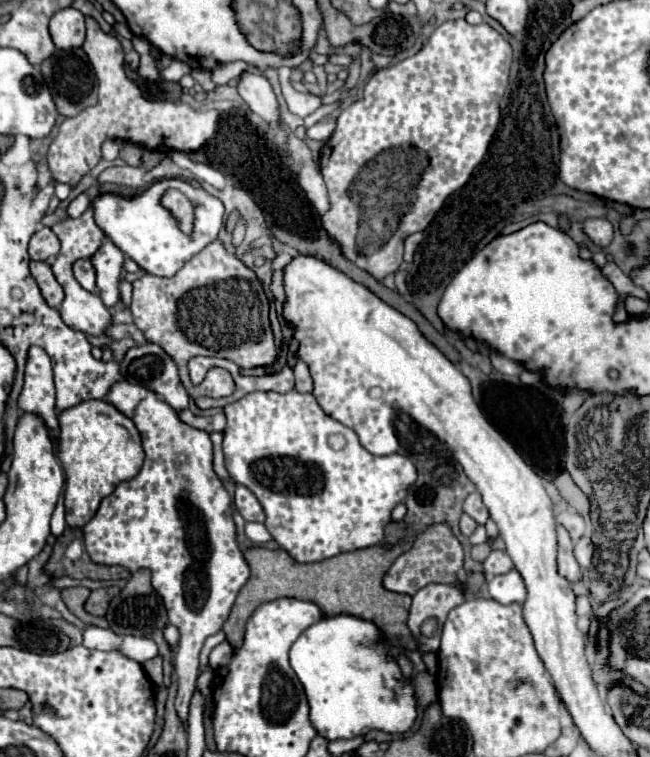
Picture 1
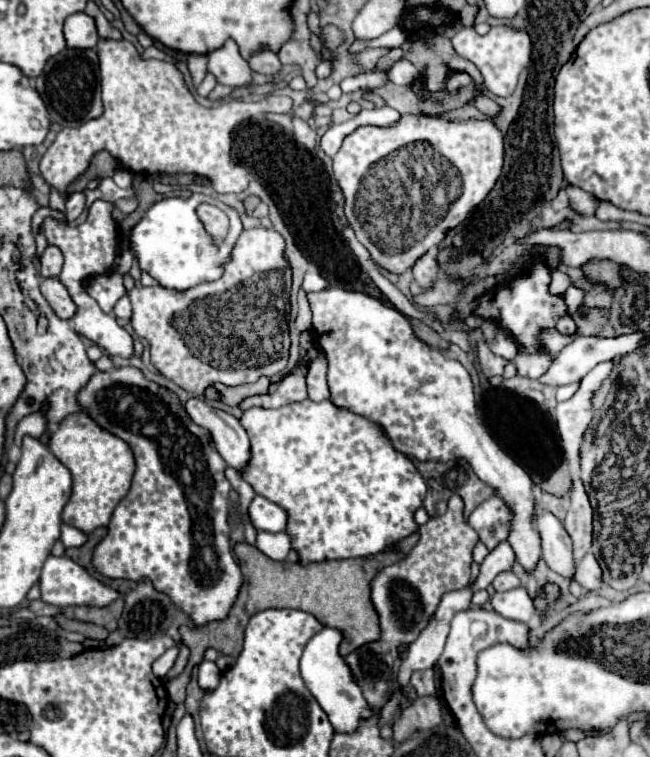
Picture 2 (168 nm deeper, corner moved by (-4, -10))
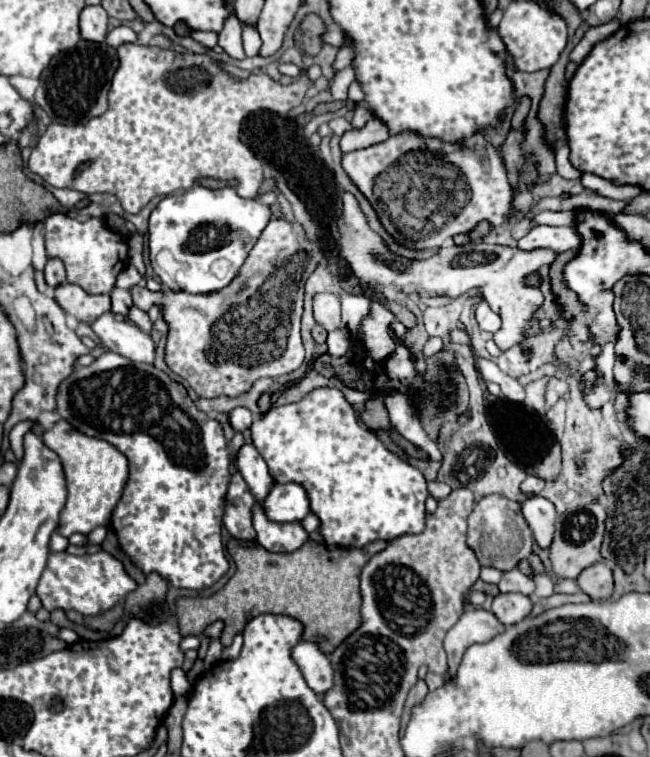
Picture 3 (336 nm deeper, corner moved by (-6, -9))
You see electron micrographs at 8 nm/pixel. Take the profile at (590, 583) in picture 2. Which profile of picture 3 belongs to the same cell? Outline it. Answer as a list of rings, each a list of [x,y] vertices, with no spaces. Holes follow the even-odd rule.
[[[595,563],[587,567],[577,577],[577,585],[583,593],[587,593],[593,601],[609,599],[613,595],[613,575],[605,563]]]

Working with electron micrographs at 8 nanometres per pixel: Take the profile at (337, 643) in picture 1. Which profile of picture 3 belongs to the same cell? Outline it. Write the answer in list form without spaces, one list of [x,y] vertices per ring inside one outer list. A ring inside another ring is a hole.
[[[297,643],[291,649],[291,657],[297,663],[299,671],[303,673],[307,685],[315,691],[315,693],[325,693],[329,687],[333,687],[333,669],[329,667],[329,657],[321,651],[317,651],[317,647],[313,647],[313,643]]]

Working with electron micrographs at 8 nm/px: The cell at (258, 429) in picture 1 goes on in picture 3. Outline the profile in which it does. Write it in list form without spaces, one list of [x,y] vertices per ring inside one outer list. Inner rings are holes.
[[[319,387],[297,403],[269,409],[267,415],[259,415],[253,421],[251,437],[277,483],[295,481],[305,485],[311,499],[311,511],[321,519],[321,535],[327,543],[361,549],[371,541],[391,541],[425,529],[425,499],[429,495],[425,477],[385,449],[371,431],[357,425],[355,411],[339,389]]]

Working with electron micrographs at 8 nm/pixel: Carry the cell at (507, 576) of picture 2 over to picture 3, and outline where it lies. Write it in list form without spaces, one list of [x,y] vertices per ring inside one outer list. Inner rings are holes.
[[[507,571],[503,573],[501,577],[501,583],[499,583],[499,591],[501,593],[523,593],[523,595],[531,595],[535,591],[535,583],[531,577],[527,577],[525,573],[521,571]]]

